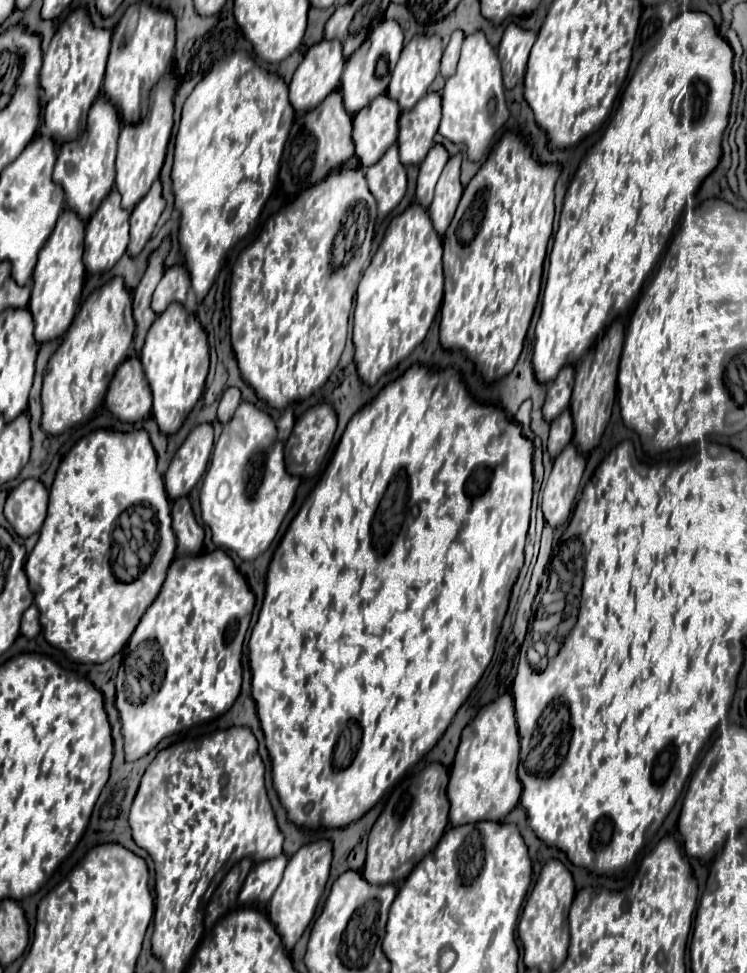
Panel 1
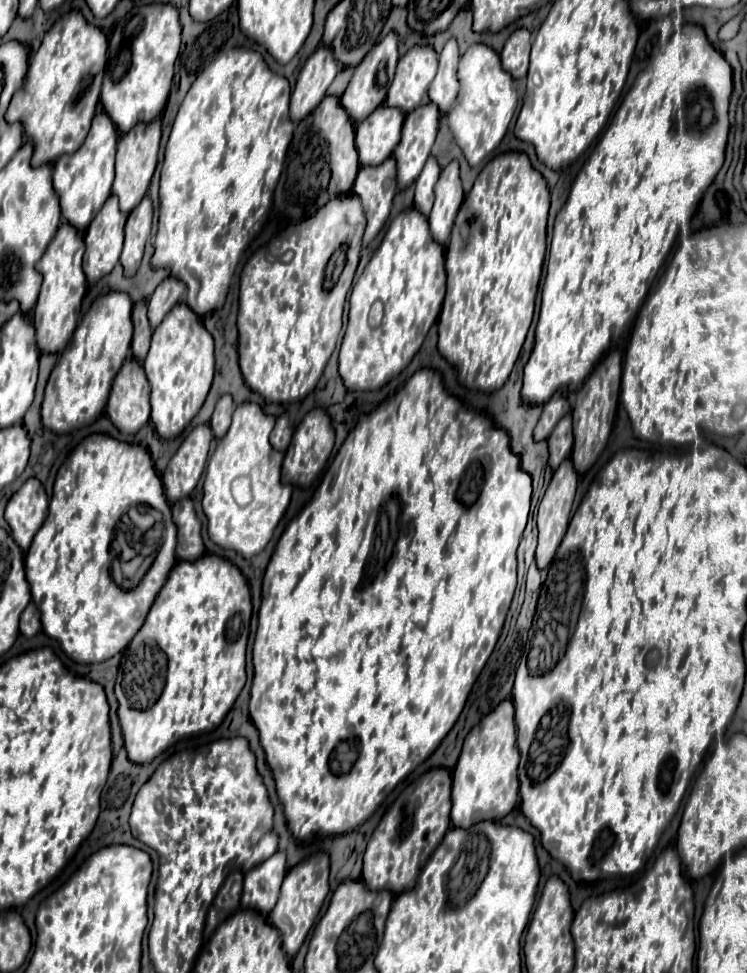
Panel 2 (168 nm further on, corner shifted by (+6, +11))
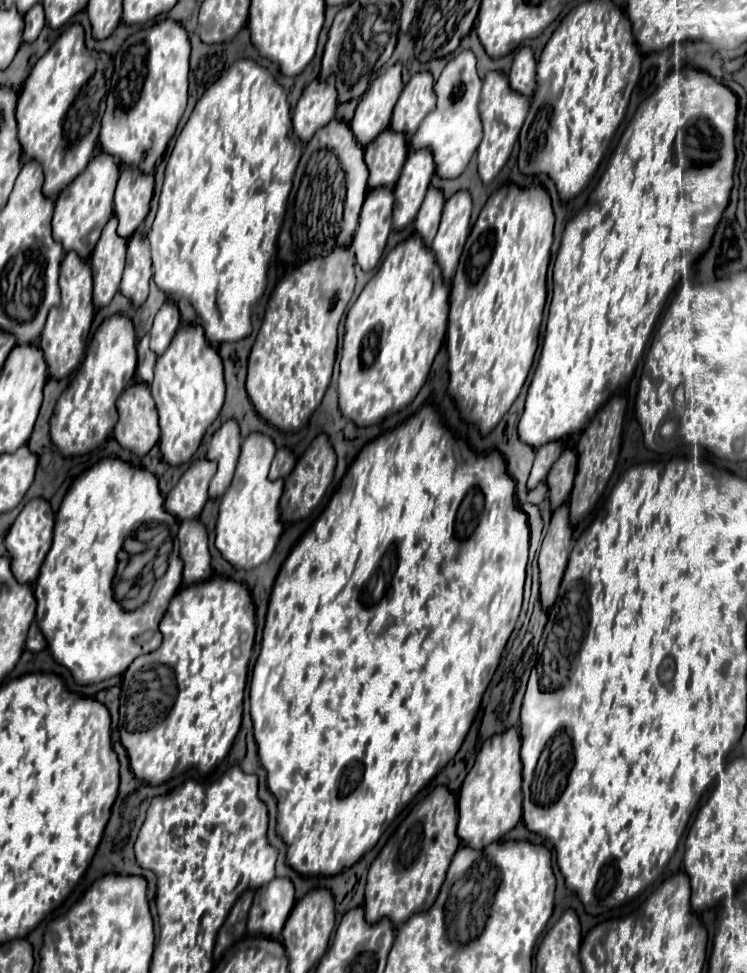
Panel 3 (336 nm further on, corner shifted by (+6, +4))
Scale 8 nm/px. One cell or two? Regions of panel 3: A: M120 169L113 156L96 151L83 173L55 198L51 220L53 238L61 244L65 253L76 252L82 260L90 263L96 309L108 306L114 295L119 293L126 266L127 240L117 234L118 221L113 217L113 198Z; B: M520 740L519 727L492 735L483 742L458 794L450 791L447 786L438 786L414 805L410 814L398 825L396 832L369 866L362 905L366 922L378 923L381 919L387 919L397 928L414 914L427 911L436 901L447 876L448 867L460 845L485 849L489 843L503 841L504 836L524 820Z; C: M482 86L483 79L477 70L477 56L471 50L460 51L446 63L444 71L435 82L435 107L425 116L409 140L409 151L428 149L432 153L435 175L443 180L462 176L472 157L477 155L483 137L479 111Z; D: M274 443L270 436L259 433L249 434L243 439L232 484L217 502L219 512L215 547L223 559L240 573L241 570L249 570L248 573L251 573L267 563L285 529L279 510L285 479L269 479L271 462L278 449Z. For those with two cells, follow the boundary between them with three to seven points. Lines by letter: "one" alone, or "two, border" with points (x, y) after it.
A: two, border (113, 217), (100, 230), (100, 235), (88, 261)
B: two, border (456, 794), (458, 817), (456, 832), (461, 844)
C: one
D: one

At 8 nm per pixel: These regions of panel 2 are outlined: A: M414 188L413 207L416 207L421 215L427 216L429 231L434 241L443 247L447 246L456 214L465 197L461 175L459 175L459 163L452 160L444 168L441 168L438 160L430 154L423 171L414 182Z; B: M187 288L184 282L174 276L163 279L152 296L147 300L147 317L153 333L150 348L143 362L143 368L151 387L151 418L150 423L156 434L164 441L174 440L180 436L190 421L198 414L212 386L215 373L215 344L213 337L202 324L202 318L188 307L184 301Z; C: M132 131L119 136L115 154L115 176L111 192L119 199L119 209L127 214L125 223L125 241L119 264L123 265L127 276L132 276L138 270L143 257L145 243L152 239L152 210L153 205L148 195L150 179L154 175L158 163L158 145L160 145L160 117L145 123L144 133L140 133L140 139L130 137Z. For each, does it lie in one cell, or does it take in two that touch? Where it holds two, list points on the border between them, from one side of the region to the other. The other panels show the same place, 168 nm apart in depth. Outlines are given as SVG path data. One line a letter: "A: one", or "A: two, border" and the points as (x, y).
A: two, border (441, 168), (434, 185), (432, 206), (427, 215)
B: two, border (183, 301), (179, 301), (153, 328)
C: two, border (146, 191), (129, 211), (129, 214)

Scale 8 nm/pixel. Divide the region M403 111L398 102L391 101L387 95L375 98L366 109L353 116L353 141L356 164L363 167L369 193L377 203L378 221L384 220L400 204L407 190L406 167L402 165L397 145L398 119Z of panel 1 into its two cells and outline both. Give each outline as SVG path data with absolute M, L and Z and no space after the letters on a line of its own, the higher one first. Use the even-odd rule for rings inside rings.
M381 95L353 116L355 162L359 167L366 168L381 161L384 153L397 143L398 119L402 112L398 102Z
M397 143L384 153L381 161L363 170L369 193L377 203L378 221L382 221L400 204L407 190L407 171L400 161Z

